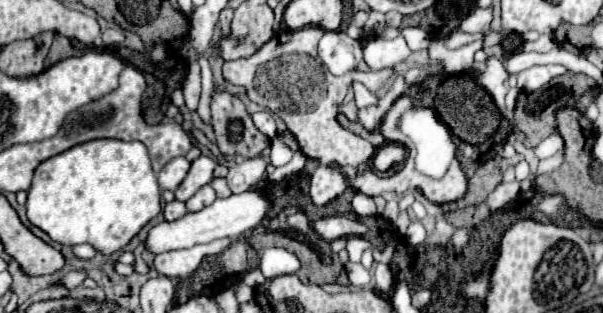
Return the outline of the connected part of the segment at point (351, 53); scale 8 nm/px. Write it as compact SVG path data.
M326 31L318 43L318 55L332 75L344 75L362 61L362 43L342 31Z

